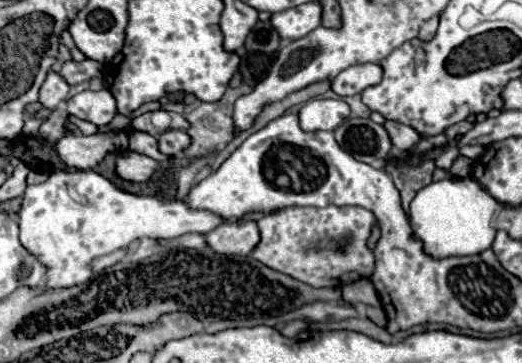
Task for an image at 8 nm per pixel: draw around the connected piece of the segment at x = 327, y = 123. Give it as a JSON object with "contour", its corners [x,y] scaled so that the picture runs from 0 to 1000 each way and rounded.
{"contour":[[[596,273],[573,306],[573,333],[584,361],[642,361],[672,300],[657,273]]]}

